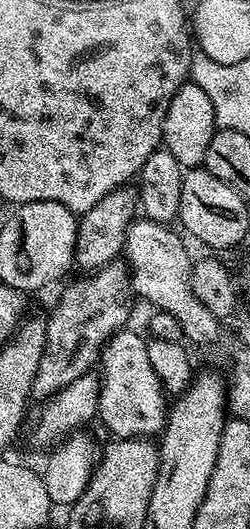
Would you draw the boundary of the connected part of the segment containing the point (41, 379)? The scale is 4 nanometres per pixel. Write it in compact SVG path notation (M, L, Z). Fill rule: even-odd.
M121 259L104 265L87 280L74 280L62 292L58 305L46 320L46 345L40 354L40 366L36 366L36 378L30 395L41 402L68 386L99 363L106 343L127 327L130 320L130 270Z

